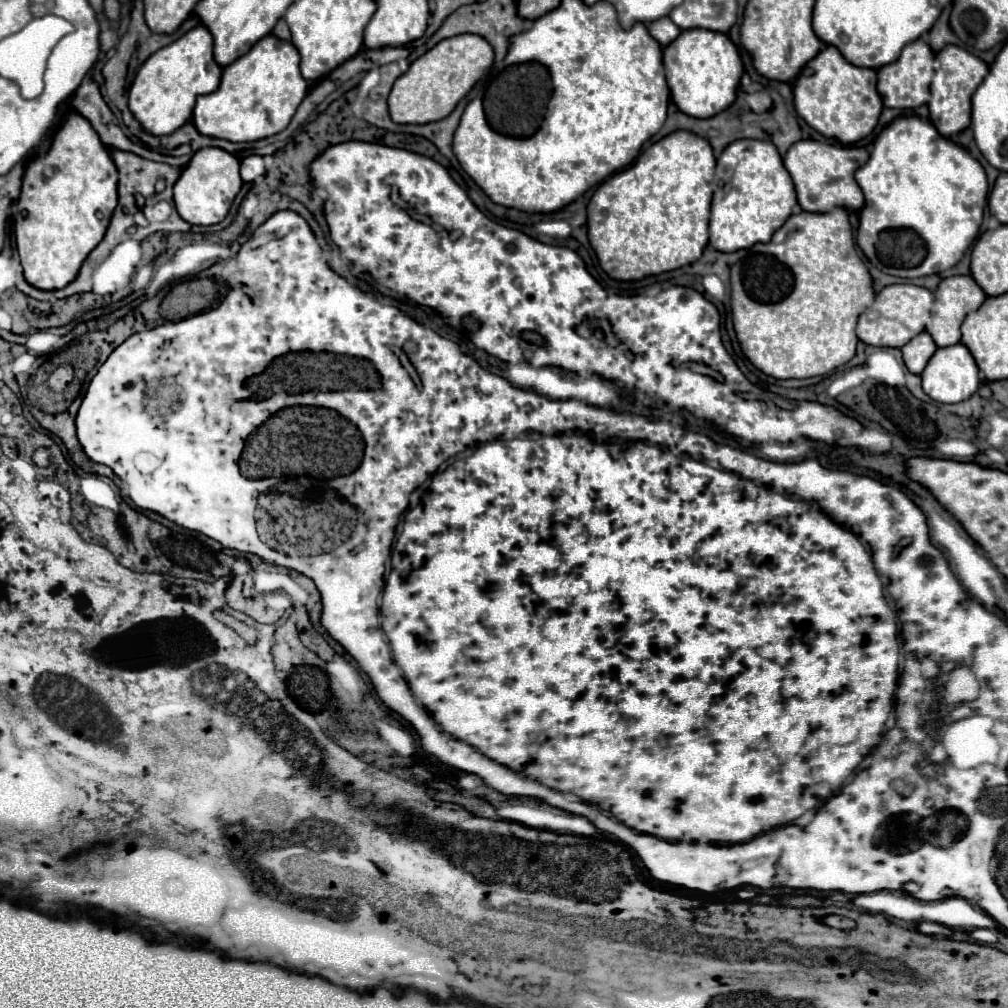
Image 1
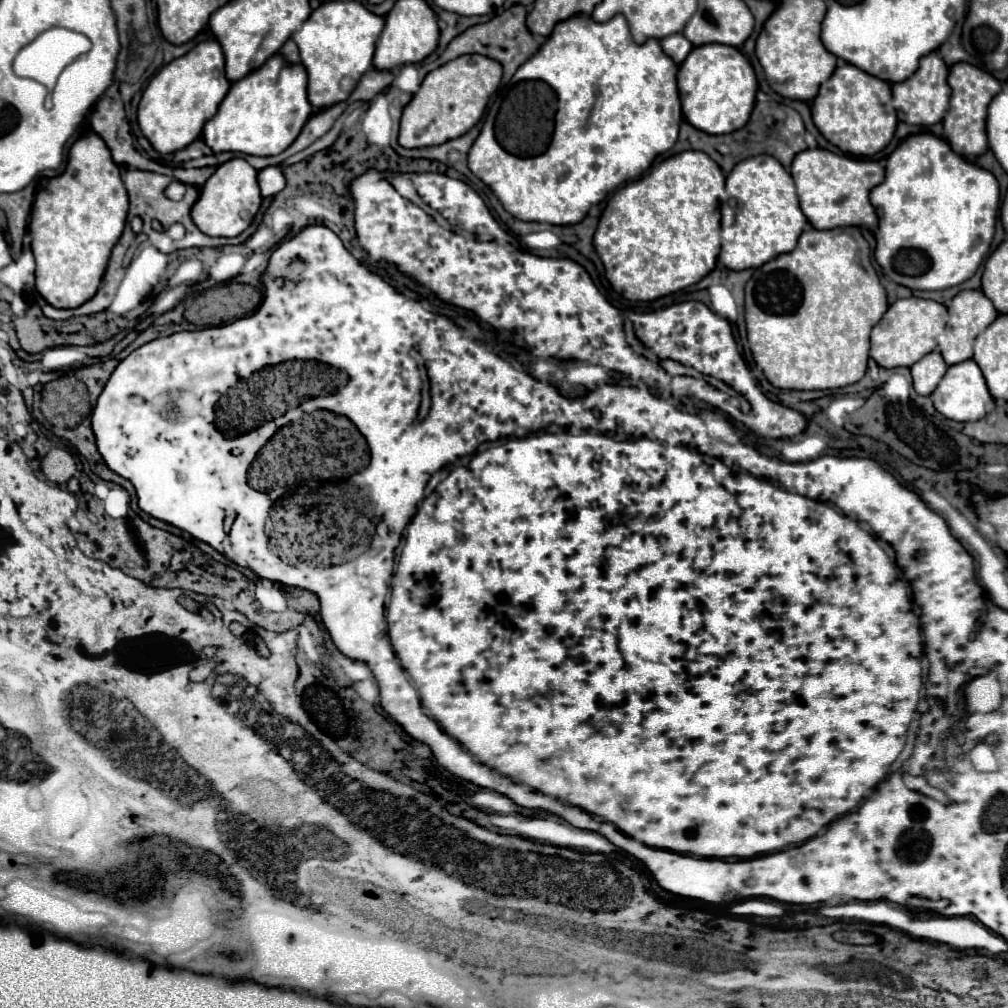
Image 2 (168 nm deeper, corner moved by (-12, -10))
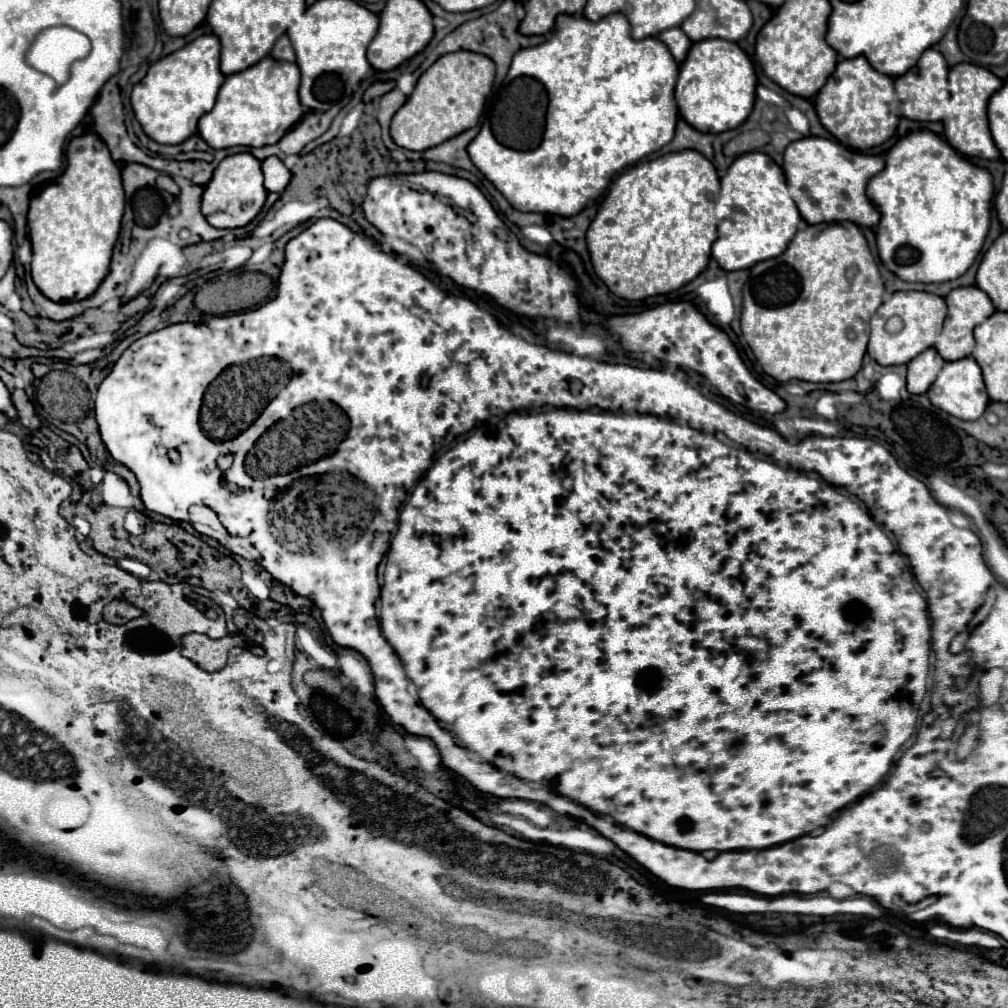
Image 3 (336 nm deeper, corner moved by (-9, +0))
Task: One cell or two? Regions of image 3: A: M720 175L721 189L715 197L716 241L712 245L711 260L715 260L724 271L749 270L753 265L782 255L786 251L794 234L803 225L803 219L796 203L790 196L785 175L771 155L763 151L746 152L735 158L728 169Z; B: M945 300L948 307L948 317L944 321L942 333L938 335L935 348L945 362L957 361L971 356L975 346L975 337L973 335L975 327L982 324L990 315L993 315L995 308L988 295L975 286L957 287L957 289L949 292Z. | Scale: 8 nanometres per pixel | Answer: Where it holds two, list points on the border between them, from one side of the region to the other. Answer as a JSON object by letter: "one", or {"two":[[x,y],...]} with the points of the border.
{"A":"one","B":"one"}

